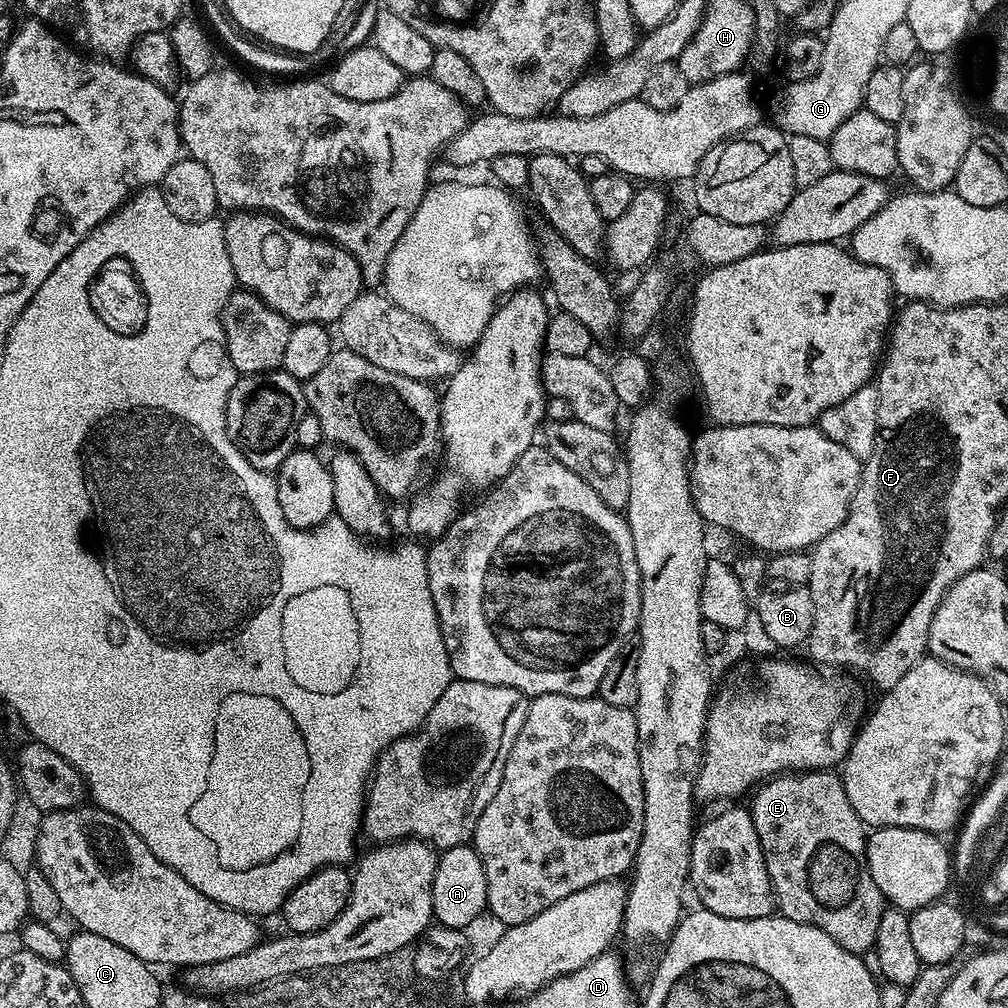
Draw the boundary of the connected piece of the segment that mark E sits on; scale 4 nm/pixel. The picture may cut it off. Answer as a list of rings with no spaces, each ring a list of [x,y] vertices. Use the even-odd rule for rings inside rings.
[[[832,770],[781,774],[763,781],[751,793],[750,799],[754,830],[758,830],[758,842],[762,846],[766,874],[770,874],[779,915],[830,934],[830,938],[846,950],[867,953],[867,948],[869,951],[876,943],[878,922],[882,922],[886,901],[878,886],[874,886],[874,878],[870,878],[864,853],[866,826],[858,814],[854,814],[850,798],[846,798],[843,779]]]

